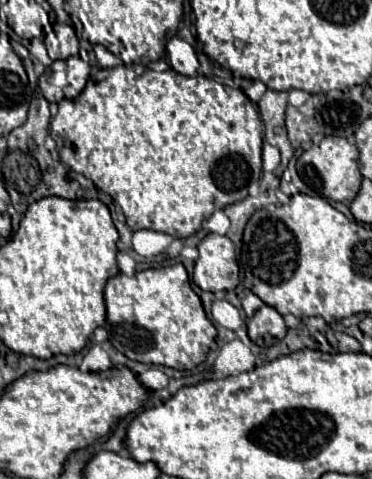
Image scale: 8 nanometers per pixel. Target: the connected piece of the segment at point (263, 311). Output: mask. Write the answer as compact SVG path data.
M263 305L259 311L255 311L255 315L247 321L247 329L251 341L257 343L259 347L265 345L265 337L271 337L273 341L281 341L287 333L287 325L283 317L269 305Z

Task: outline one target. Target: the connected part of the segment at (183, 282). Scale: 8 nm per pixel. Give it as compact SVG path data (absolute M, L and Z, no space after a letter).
M173 265L167 269L145 269L127 277L119 273L105 285L105 305L109 341L125 357L151 365L173 369L193 369L203 363L211 343L217 337L213 323L205 317L201 299L189 285L185 267Z

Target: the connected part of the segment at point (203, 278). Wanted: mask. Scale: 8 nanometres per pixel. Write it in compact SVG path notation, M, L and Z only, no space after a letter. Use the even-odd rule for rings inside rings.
M209 233L197 249L199 259L195 261L193 283L211 293L235 289L239 283L239 265L229 237Z

